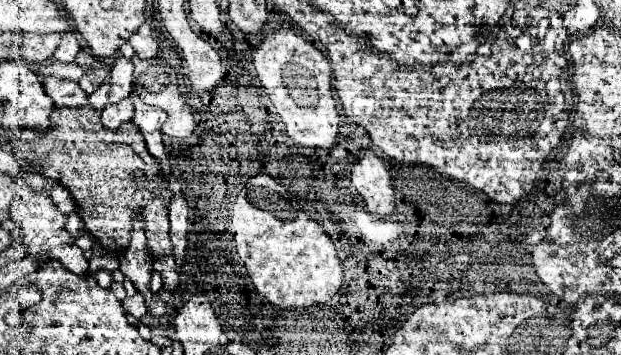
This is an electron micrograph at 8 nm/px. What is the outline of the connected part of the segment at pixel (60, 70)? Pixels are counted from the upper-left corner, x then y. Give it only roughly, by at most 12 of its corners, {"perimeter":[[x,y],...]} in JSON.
{"perimeter":[[52,61],[38,75],[78,81],[86,71],[76,63]]}

